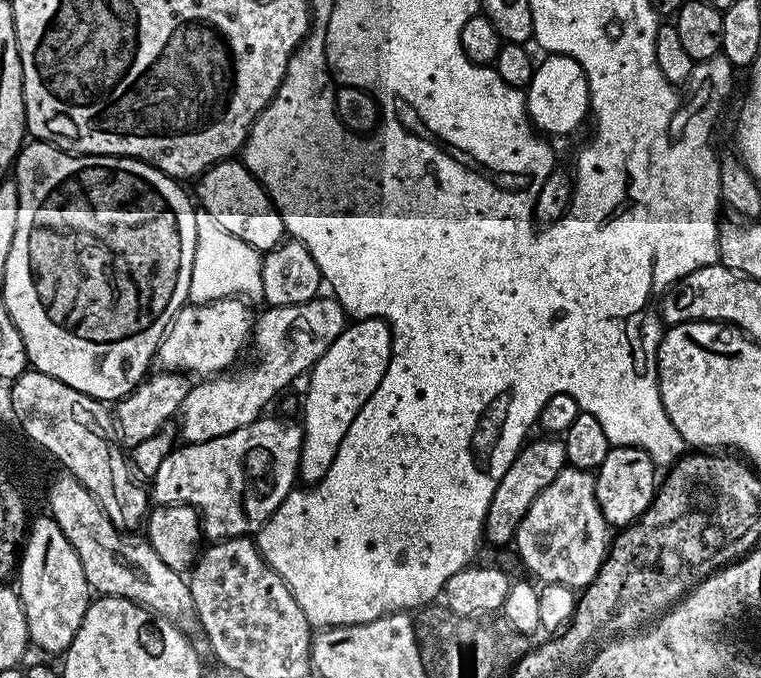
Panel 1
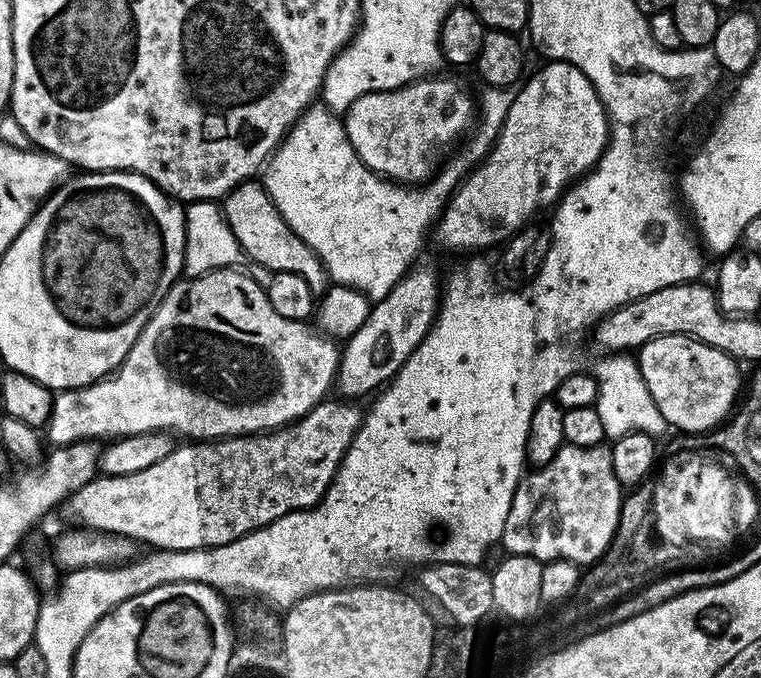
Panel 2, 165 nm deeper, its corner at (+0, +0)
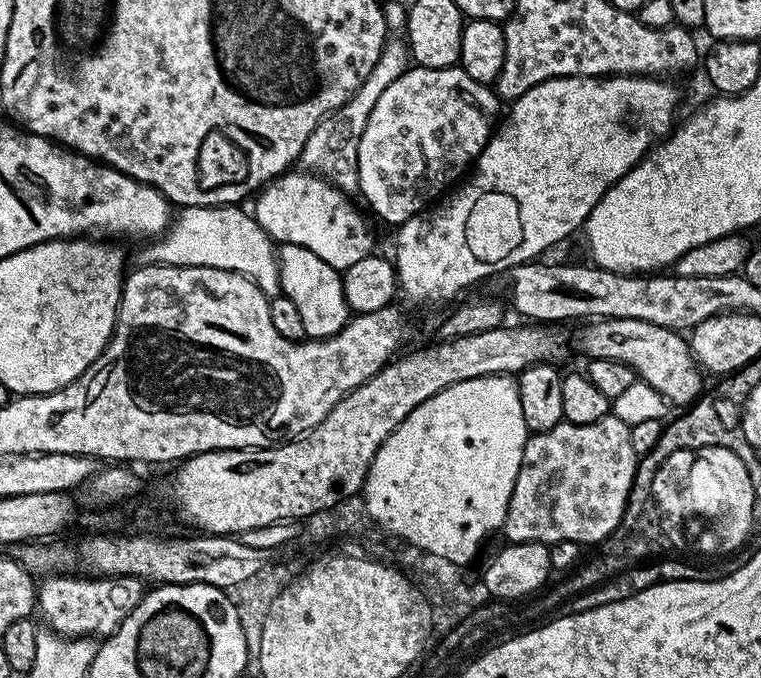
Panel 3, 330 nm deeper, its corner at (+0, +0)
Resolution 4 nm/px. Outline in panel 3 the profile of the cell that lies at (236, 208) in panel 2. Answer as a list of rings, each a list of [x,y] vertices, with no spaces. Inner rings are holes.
[[[280,244],[278,263],[280,266],[280,291],[284,298],[294,302],[295,309],[302,318],[302,325],[305,327],[305,337],[310,340],[325,340],[341,332],[349,322],[350,309],[344,293],[344,278],[337,268],[322,262],[322,258],[318,258],[318,254],[314,254],[309,248],[303,248],[301,244]]]

